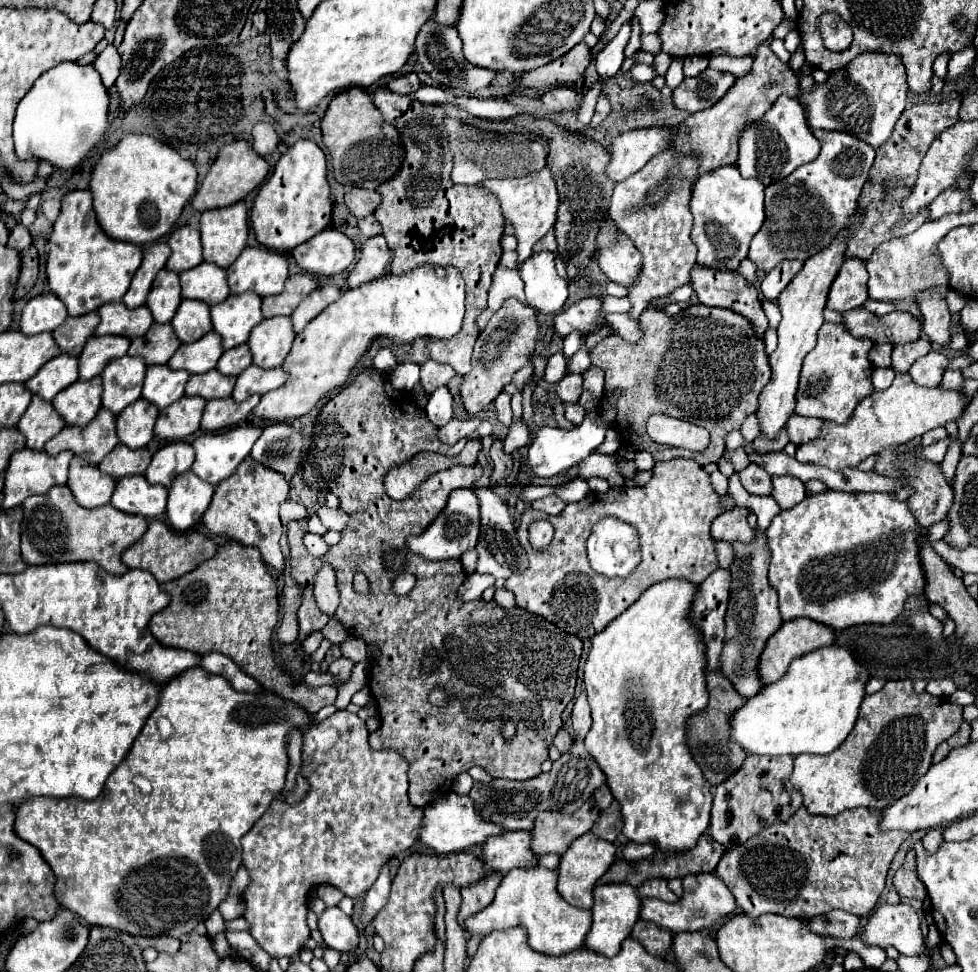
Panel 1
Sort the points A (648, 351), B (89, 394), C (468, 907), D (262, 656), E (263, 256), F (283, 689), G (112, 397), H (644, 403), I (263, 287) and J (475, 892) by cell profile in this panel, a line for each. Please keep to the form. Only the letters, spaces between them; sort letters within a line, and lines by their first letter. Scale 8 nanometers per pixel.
A H
B
C J
D F
E I
G

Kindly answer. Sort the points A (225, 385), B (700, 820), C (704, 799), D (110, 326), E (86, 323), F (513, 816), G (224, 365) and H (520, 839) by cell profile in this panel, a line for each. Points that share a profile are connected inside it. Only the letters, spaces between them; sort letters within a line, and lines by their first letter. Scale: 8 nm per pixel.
A
B C
D
E
F
G
H

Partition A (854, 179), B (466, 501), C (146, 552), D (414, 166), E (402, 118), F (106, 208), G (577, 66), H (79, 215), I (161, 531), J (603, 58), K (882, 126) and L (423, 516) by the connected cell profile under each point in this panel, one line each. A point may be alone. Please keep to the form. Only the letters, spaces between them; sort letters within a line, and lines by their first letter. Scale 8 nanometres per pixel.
A
B
C I
D E
F
G
H
J
K
L

